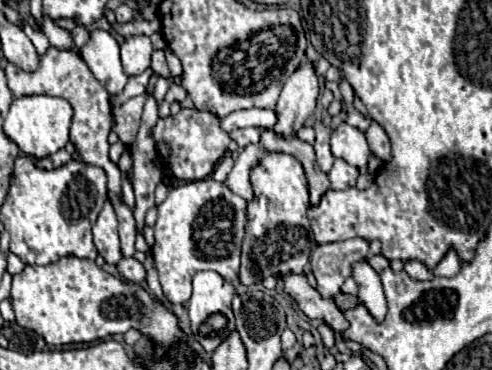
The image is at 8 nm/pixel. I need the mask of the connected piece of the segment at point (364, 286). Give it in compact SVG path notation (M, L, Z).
M363 260L355 264L353 278L359 284L359 304L363 304L377 322L383 322L387 314L387 300L379 274Z

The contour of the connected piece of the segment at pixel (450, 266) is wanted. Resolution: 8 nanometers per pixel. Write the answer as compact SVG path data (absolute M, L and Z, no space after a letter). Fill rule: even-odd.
M447 252L447 256L437 264L433 274L435 276L455 276L459 272L459 268L461 268L461 262L455 256L455 252Z

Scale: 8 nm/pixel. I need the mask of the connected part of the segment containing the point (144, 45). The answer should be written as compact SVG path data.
M131 36L121 44L121 62L127 76L137 76L151 66L151 40L147 36Z

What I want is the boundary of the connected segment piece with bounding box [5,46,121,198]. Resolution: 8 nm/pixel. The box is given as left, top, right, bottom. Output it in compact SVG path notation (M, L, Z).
M49 48L45 56L41 56L41 64L37 72L23 72L15 64L5 66L5 76L9 90L15 98L21 96L33 96L33 94L47 94L47 96L59 96L65 98L73 106L73 122L71 122L71 142L77 148L79 160L91 166L99 166L107 174L107 188L111 198L121 196L121 170L109 160L109 142L107 136L111 132L113 120L111 120L111 104L109 104L109 92L95 80L87 64L71 50L57 50Z

